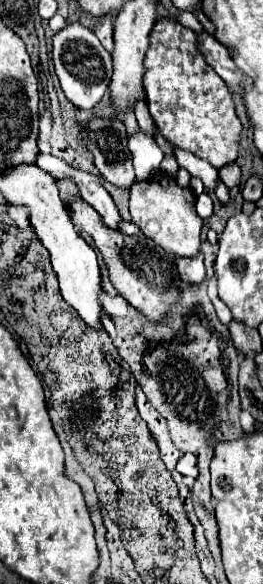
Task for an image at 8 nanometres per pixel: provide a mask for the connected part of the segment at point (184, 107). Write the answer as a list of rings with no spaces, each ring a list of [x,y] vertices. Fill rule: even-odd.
[[[159,19],[155,23],[155,29],[151,31],[151,45],[147,51],[145,67],[147,67],[147,107],[149,113],[159,129],[159,133],[175,147],[185,149],[199,159],[207,159],[215,169],[221,169],[237,159],[239,153],[239,141],[241,141],[241,121],[235,113],[233,97],[227,91],[227,85],[223,79],[213,71],[211,65],[207,65],[203,53],[199,51],[197,35],[183,27],[175,19]]]

